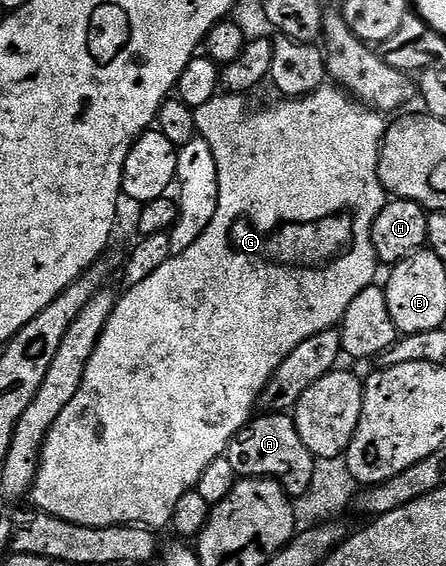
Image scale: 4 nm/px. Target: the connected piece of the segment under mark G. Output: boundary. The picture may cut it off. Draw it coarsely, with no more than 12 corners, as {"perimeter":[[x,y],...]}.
{"perimeter":[[195,107],[218,210],[117,297],[30,498],[167,527],[377,281],[386,129]]}

